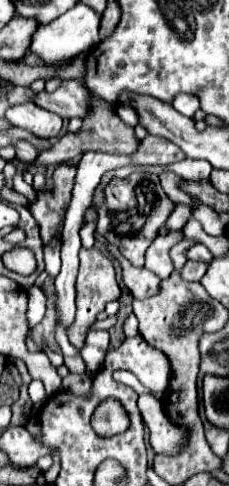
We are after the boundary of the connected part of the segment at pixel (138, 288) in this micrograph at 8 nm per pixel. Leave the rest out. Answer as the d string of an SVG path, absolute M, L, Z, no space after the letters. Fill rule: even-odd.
M95 233L95 239L97 239L99 243L103 243L103 245L107 247L107 251L119 261L121 271L123 271L123 283L125 283L125 287L131 291L131 295L133 295L135 299L145 299L145 297L151 297L153 293L159 291L159 281L161 281L161 279L159 279L155 273L147 271L145 267L137 269L137 267L129 265L129 261L125 261L125 257L121 257L119 249L117 249L115 245L109 245L109 243L105 241L105 237L101 237L101 235Z

